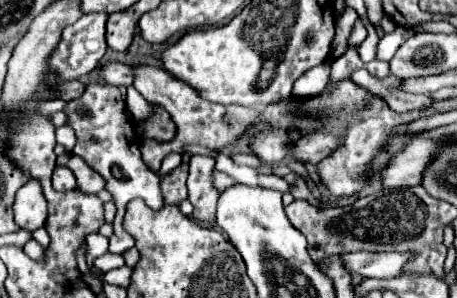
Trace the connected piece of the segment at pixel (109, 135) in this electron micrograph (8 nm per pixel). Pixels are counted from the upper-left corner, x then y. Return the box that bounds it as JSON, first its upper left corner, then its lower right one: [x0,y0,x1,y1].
[64,81,164,253]

